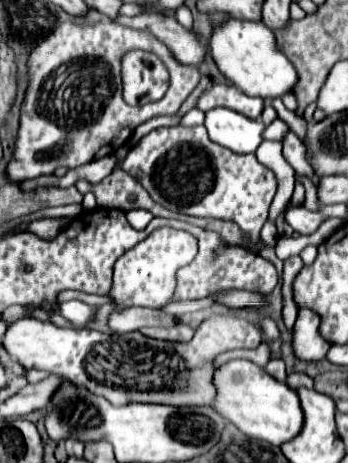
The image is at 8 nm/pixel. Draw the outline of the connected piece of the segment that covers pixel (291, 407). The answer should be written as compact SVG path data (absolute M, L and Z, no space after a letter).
M233 359L221 365L215 373L215 385L217 385L217 401L213 405L215 411L233 425L237 425L241 433L257 437L261 441L269 441L271 445L283 445L301 433L303 409L297 391L293 391L287 383L269 377L269 373L255 365L253 361Z

